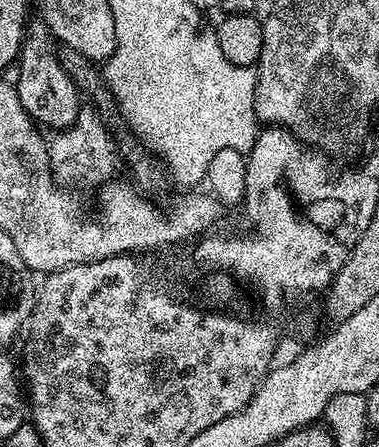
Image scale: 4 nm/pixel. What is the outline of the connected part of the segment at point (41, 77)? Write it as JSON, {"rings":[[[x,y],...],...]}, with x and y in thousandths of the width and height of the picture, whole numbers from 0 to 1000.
{"rings":[[[106,45],[82,47],[66,60],[42,141],[53,152],[53,179],[42,199],[69,257],[90,266],[103,284],[124,282],[132,295],[174,291],[187,282],[211,244],[211,204],[179,159],[164,150],[164,132],[148,119],[142,78]]]}

